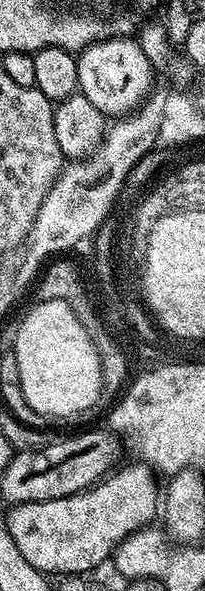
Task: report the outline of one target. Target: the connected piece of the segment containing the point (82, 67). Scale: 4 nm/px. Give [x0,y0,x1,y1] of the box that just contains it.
[77,35,155,119]

